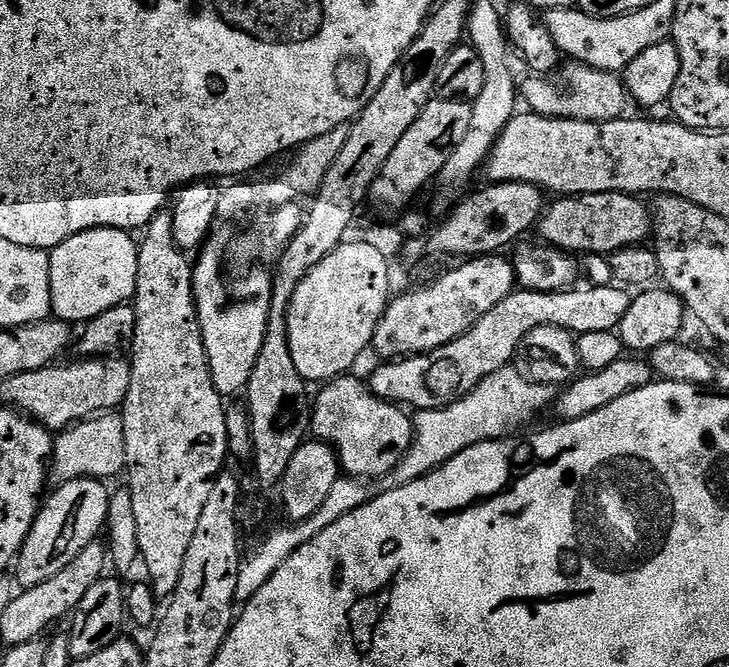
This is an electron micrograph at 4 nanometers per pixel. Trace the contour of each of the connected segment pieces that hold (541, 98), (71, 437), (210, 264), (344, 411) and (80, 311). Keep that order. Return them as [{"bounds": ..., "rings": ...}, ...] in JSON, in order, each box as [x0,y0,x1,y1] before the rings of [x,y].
[{"bounds":[522,62,630,124],"rings":[[[564,62],[559,65],[558,70],[551,75],[529,75],[529,80],[522,84],[522,100],[526,103],[527,111],[536,113],[537,116],[549,116],[559,120],[585,120],[601,124],[607,120],[618,120],[629,115],[628,104],[630,97],[628,89],[625,88],[623,79],[617,73],[594,70],[585,64],[575,62]]]},{"bounds":[49,414,125,486],"rings":[[[101,414],[93,419],[80,421],[53,441],[49,465],[49,483],[54,486],[82,479],[107,480],[125,469],[125,428],[121,415]]]},{"bounds":[192,239,273,398],"rings":[[[209,239],[195,257],[192,289],[196,295],[202,342],[206,346],[206,358],[210,362],[214,386],[221,396],[231,398],[239,392],[241,395],[247,389],[250,374],[254,374],[258,350],[262,350],[262,338],[266,338],[266,318],[270,314],[273,273],[256,266],[245,271],[248,273],[241,280],[227,284],[224,281],[226,244],[216,239]]]},{"bounds":[311,374,413,482],"rings":[[[349,374],[327,381],[321,388],[314,396],[311,435],[336,451],[341,469],[349,477],[376,482],[390,475],[412,445],[413,417],[391,400],[375,396],[365,381]]]},{"bounds":[50,228,138,322],"rings":[[[95,228],[86,230],[66,242],[62,242],[50,252],[50,298],[52,316],[65,322],[80,320],[87,322],[106,314],[119,304],[127,304],[136,295],[138,282],[138,244],[131,240],[123,228]]]}]

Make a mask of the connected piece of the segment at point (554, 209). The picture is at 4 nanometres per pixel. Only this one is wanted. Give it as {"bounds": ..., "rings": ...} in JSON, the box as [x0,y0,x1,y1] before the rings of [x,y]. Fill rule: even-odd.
{"bounds":[538,192,654,257],"rings":[[[603,192],[602,194],[586,194],[585,196],[570,196],[557,199],[557,204],[549,203],[545,207],[538,225],[538,233],[545,245],[558,248],[562,252],[577,254],[595,254],[607,257],[609,254],[623,248],[635,248],[643,245],[644,240],[653,235],[654,220],[650,208],[643,204],[643,199],[629,196],[626,192]]]}

